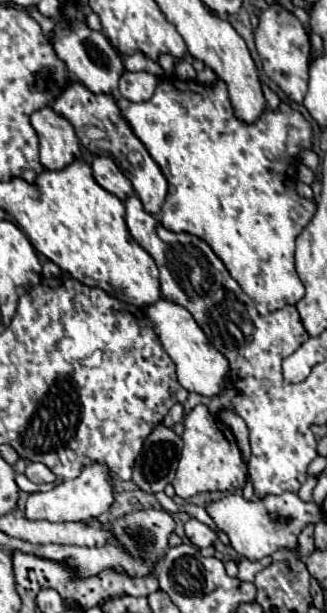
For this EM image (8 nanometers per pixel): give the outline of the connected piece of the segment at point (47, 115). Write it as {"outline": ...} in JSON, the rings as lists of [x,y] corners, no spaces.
{"outline":[[[44,107],[30,115],[30,123],[38,133],[40,163],[46,169],[64,169],[74,159],[80,159],[80,141],[66,117]]]}

